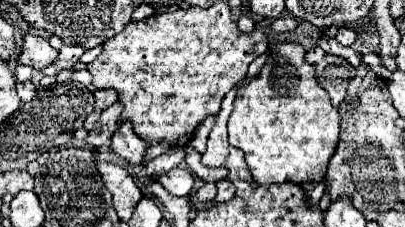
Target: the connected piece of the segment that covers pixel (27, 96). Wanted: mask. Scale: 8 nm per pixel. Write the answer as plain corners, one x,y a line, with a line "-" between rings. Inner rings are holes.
24,81
24,83
18,83
16,85
16,91
20,95
22,101
32,101
36,97
36,85
32,81

